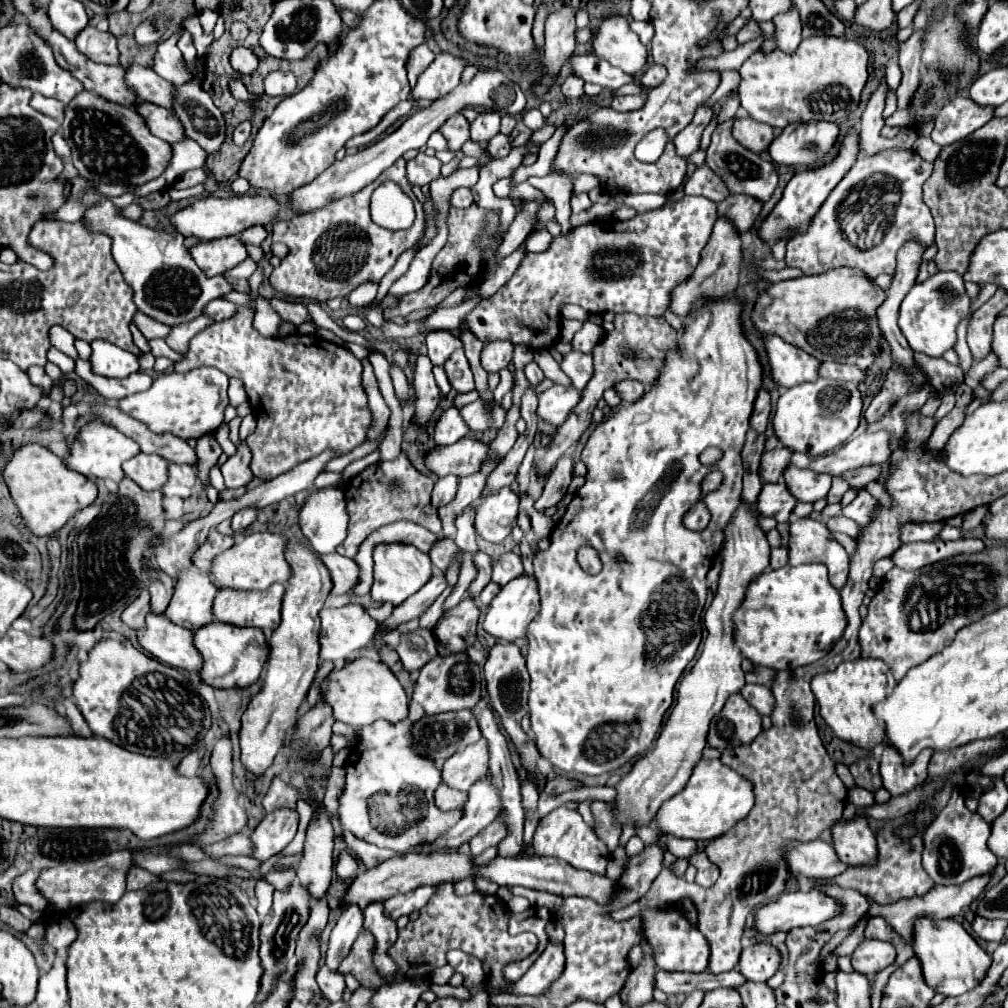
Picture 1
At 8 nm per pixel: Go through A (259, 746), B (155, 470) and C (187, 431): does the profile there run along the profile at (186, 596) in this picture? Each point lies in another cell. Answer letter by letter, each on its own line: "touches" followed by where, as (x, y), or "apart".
A: apart
B: apart
C: apart

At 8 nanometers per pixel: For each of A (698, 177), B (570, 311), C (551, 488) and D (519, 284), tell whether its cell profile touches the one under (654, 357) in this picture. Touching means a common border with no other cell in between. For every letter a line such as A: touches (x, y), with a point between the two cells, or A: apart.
A: apart
B: apart
C: touches (554, 465)
D: touches (639, 315)

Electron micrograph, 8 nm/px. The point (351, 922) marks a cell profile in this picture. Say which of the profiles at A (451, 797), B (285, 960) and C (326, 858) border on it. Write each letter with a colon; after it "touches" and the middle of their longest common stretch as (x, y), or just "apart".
A: apart
B: apart
C: apart

